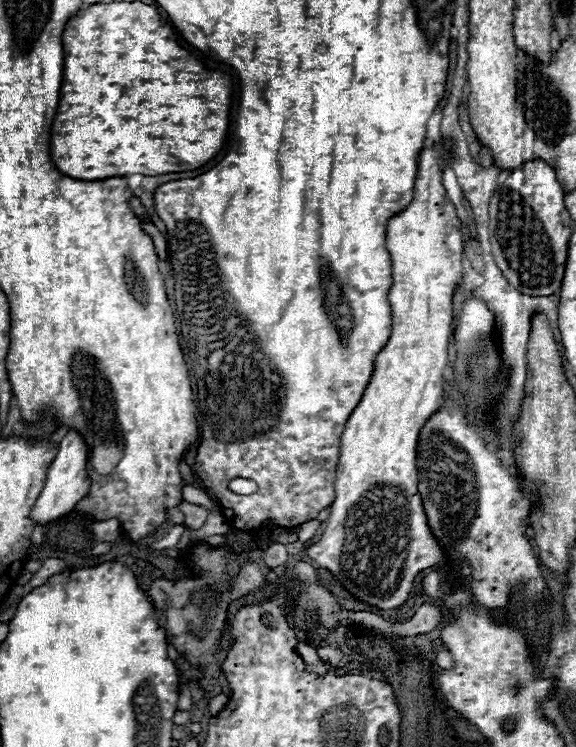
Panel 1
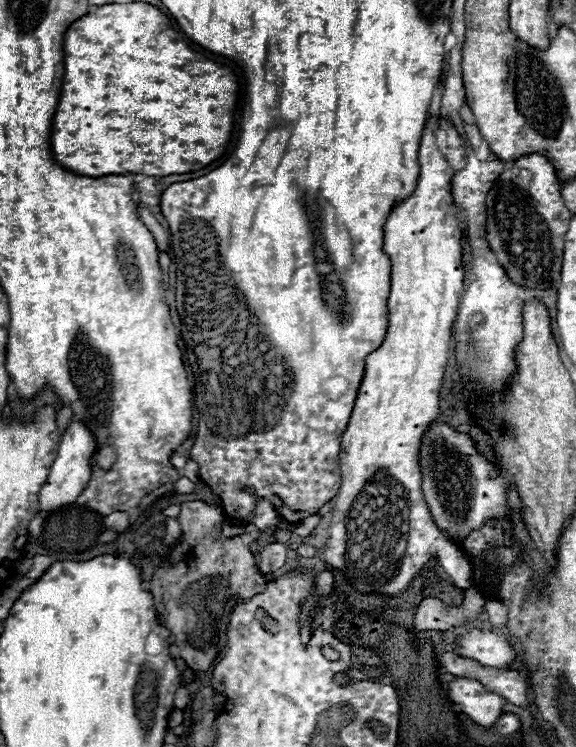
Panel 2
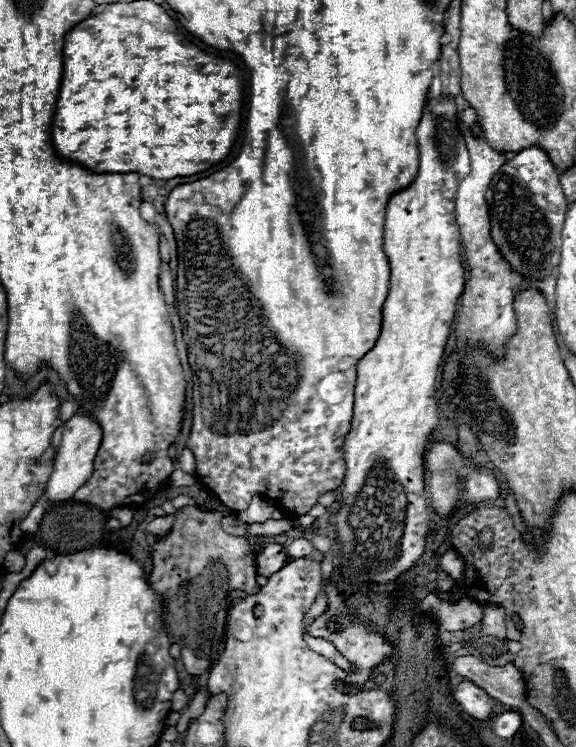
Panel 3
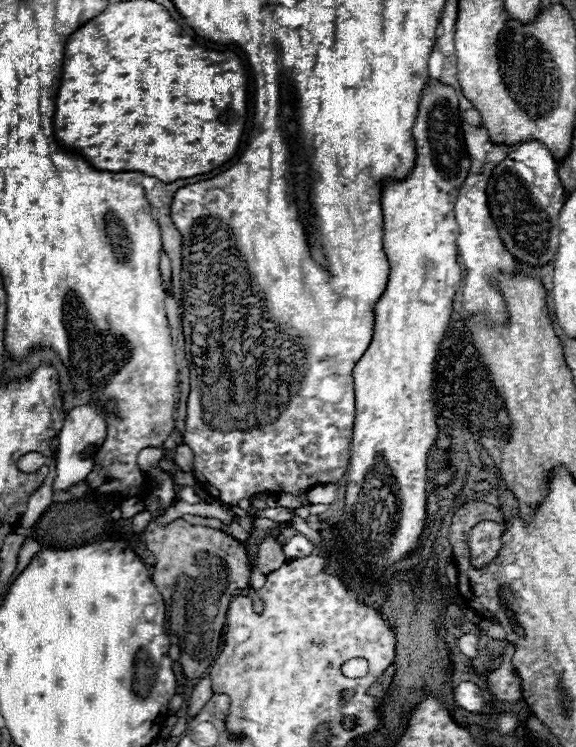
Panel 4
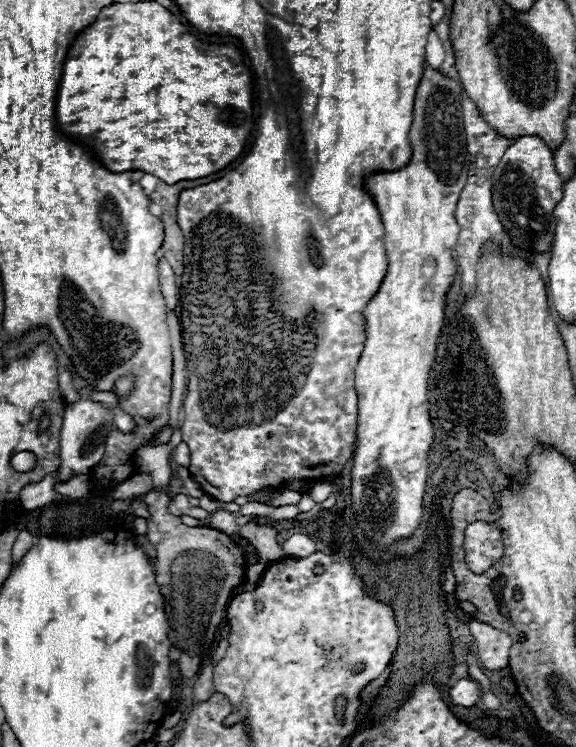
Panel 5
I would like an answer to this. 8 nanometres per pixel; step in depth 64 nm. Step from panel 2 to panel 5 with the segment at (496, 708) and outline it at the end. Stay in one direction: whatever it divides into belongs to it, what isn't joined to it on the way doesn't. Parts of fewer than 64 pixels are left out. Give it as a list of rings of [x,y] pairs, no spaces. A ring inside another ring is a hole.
[[[460,680],[456,686],[450,688],[450,700],[452,704],[456,706],[464,706],[464,708],[470,708],[470,706],[476,706],[478,700],[480,700],[480,688],[474,680]]]

